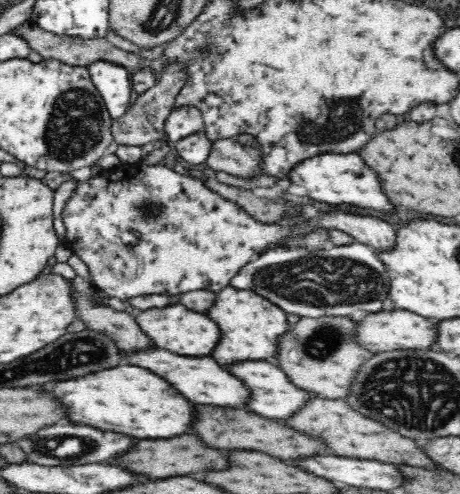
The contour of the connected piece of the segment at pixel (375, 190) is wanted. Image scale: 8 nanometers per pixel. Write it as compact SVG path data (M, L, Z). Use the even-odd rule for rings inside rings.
M328 153L316 156L316 160L304 160L288 174L291 184L303 187L308 196L316 201L326 204L348 204L356 208L368 208L380 214L394 216L396 204L392 204L390 196L386 194L386 188L382 186L382 180L378 178L378 172L370 166L366 166L360 153L348 154Z

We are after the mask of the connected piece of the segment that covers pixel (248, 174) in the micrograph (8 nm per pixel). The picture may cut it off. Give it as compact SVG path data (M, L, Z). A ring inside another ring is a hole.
M238 134L212 142L205 168L210 173L222 171L242 180L252 180L264 174L262 164L264 149L260 141L252 134Z

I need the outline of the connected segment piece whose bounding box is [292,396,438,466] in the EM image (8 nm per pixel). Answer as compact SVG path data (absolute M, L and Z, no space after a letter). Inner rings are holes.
M320 396L311 397L312 404L300 412L300 416L292 418L296 428L308 428L308 432L324 432L328 436L328 444L332 450L342 456L356 456L362 460L384 460L386 464L410 464L410 466L438 466L426 450L412 438L398 434L396 430L388 428L380 420L364 416L362 412L354 410L344 399L324 399Z

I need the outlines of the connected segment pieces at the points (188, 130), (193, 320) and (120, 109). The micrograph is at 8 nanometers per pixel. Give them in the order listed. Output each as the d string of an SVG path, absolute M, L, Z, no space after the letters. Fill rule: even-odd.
M192 106L177 107L170 113L165 122L165 136L168 143L203 131L205 128L202 111Z
M168 306L168 308L152 308L136 318L138 324L146 334L150 334L160 348L166 348L170 352L182 354L182 356L206 356L212 354L214 348L222 340L222 328L202 312L192 312L186 306Z
M107 60L92 61L87 69L112 118L122 118L132 106L129 69Z

